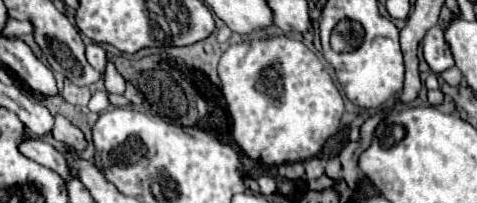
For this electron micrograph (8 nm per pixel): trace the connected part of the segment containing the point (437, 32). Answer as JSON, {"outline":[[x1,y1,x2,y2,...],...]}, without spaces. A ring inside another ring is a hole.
{"outline":[[440,25,432,27,424,35,424,39,422,39,422,53,424,53,424,59,426,59,428,67,434,73,442,73,442,71,446,71,448,67,454,65,454,57,450,53,448,43,444,41,444,31,442,31]]}

